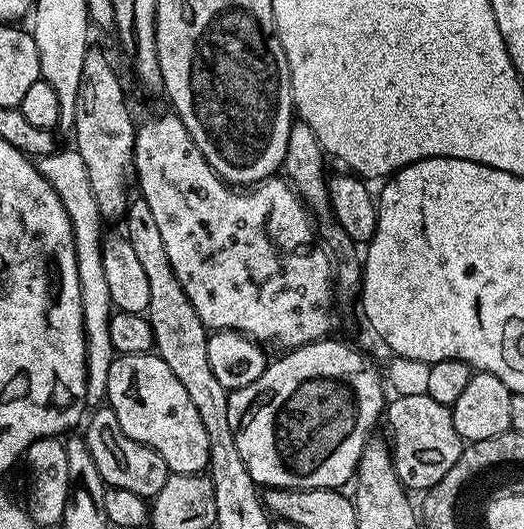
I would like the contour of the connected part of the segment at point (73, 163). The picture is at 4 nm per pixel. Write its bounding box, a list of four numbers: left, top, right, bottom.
[37,148,117,404]

